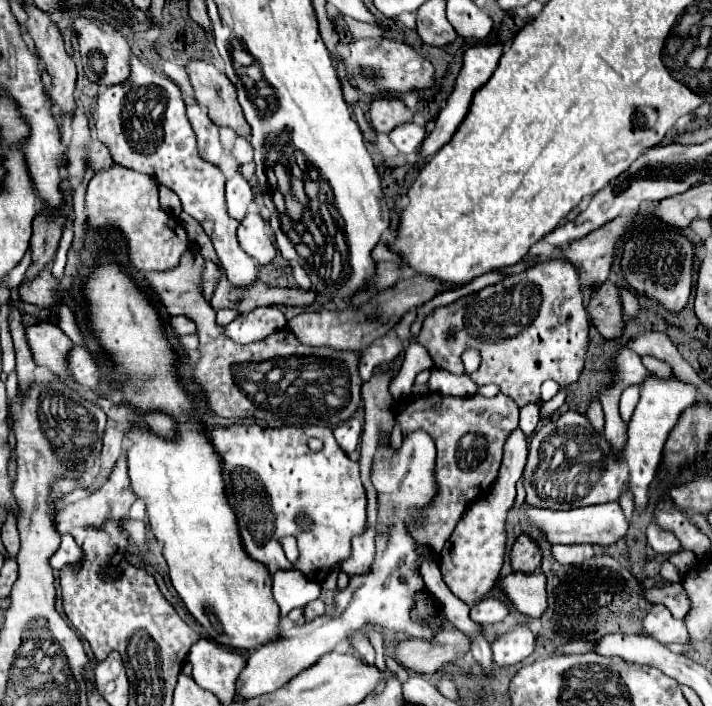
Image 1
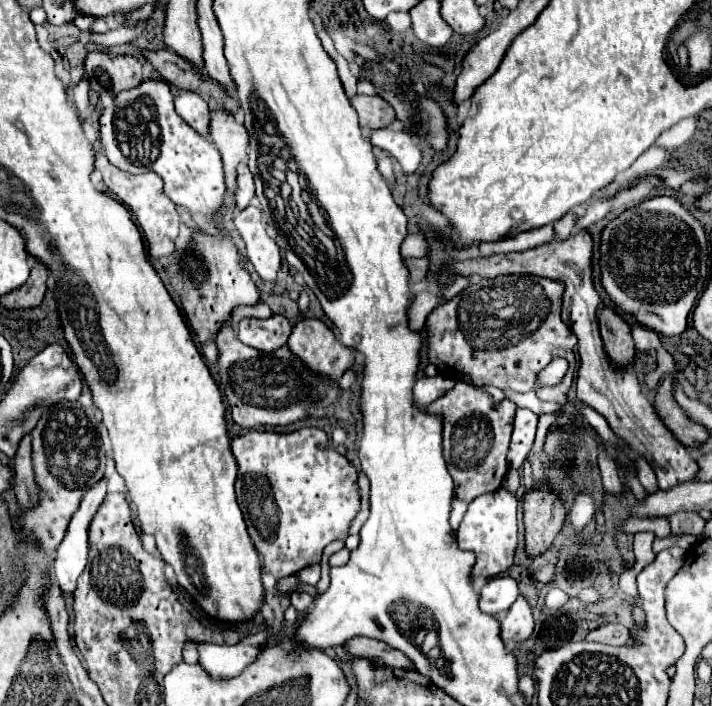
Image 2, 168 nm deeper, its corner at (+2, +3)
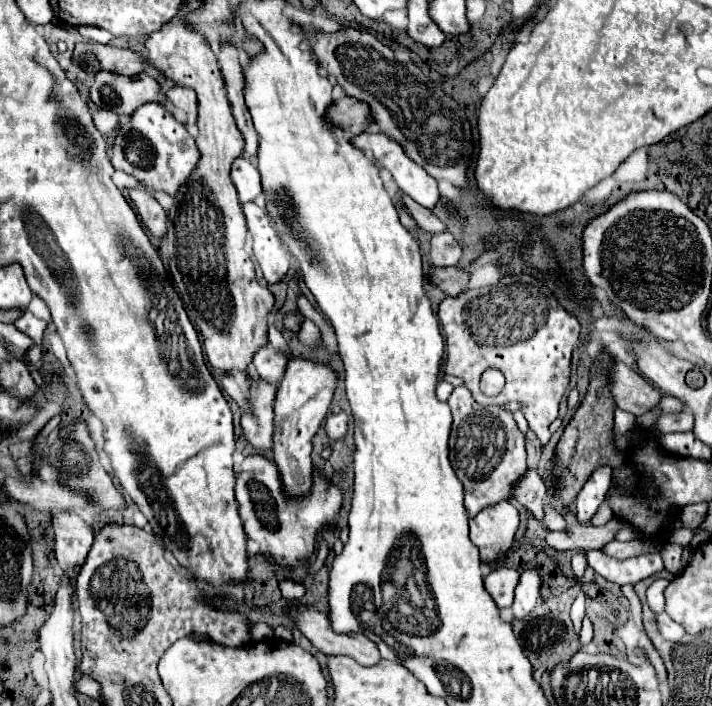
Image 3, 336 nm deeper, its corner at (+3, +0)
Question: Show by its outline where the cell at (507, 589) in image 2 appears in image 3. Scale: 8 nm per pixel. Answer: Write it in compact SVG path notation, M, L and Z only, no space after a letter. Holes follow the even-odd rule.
M495 567L485 577L485 589L491 593L499 609L513 605L513 591L519 581L519 571L511 567Z

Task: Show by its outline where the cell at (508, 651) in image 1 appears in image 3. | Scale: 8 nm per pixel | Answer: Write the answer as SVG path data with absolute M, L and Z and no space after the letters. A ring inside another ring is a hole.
M535 567L523 569L519 583L515 587L515 603L513 603L513 615L515 619L521 619L533 611L539 599L541 589L541 575Z

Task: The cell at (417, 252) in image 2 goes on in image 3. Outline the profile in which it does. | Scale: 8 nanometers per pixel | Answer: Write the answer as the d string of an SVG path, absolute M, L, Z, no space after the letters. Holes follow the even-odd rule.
M437 233L431 239L431 259L435 267L453 267L461 259L461 247L451 233Z

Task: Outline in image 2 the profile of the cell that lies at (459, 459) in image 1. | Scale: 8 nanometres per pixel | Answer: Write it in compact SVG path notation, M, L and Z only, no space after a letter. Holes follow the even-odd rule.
M458 382L444 398L438 398L432 402L432 406L426 406L424 412L442 416L442 444L444 444L444 460L448 464L448 472L454 478L454 500L452 500L452 514L450 514L450 526L456 530L462 516L466 514L468 504L484 494L498 490L504 482L504 476L508 472L508 444L514 424L514 412L516 404L510 400L494 402L494 398L486 392L480 392L478 388Z

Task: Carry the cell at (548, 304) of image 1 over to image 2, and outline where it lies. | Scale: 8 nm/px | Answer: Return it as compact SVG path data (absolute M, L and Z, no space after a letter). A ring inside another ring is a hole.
M510 274L498 276L494 280L480 280L470 284L464 292L456 294L450 302L438 306L426 318L426 348L428 348L428 362L434 364L442 376L452 380L462 380L472 386L492 384L500 390L510 388L516 392L528 392L536 386L540 370L544 370L554 358L568 360L568 372L558 386L544 386L536 390L536 396L542 402L566 402L566 392L572 384L574 370L576 370L576 336L560 318L562 308L562 294L564 284L552 278L540 278L532 274Z

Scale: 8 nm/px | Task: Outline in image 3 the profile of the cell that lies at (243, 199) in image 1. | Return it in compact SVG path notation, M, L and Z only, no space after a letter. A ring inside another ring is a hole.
M239 157L231 167L231 179L239 193L239 201L255 201L255 197L261 193L261 177L255 165L251 165L245 157Z

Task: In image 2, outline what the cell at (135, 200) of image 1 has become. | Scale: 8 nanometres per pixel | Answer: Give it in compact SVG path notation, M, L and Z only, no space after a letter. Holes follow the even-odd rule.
M96 154L95 169L102 174L102 182L106 186L106 190L114 196L120 198L120 202L134 212L136 224L140 226L140 230L144 232L146 238L146 248L148 248L148 256L150 258L162 258L174 252L174 240L178 236L180 230L180 218L176 212L176 206L172 200L166 198L164 194L164 182L158 174L128 174L118 170L116 166L112 166L108 162L108 158L104 154Z

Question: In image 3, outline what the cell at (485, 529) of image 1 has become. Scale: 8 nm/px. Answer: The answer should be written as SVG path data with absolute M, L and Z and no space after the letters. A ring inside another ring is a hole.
M509 501L487 507L479 511L473 519L469 519L469 537L479 547L481 559L499 559L499 555L511 547L517 525L519 511Z

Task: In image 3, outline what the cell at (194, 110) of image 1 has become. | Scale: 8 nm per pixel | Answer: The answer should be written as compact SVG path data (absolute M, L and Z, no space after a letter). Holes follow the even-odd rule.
M175 85L167 91L167 97L171 99L171 103L179 109L183 109L189 117L189 125L197 121L197 95L193 89L189 87L181 87L181 85Z

